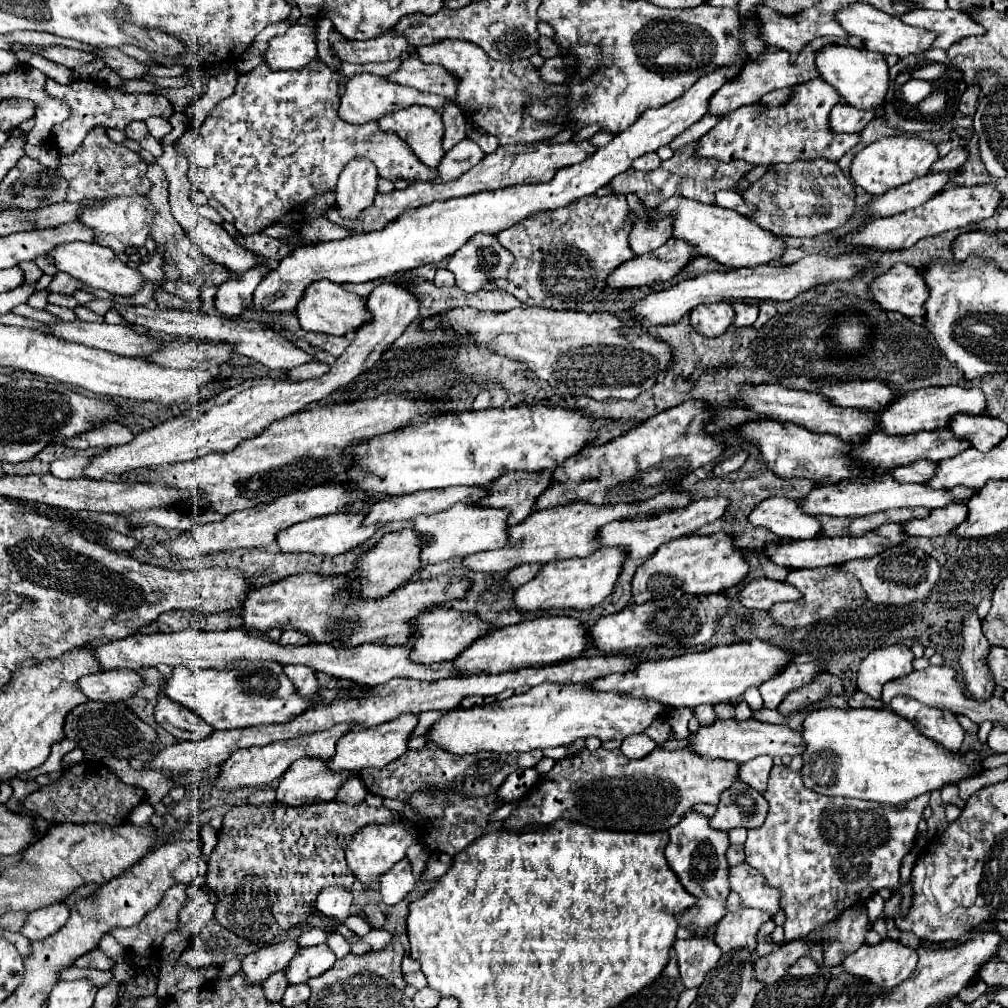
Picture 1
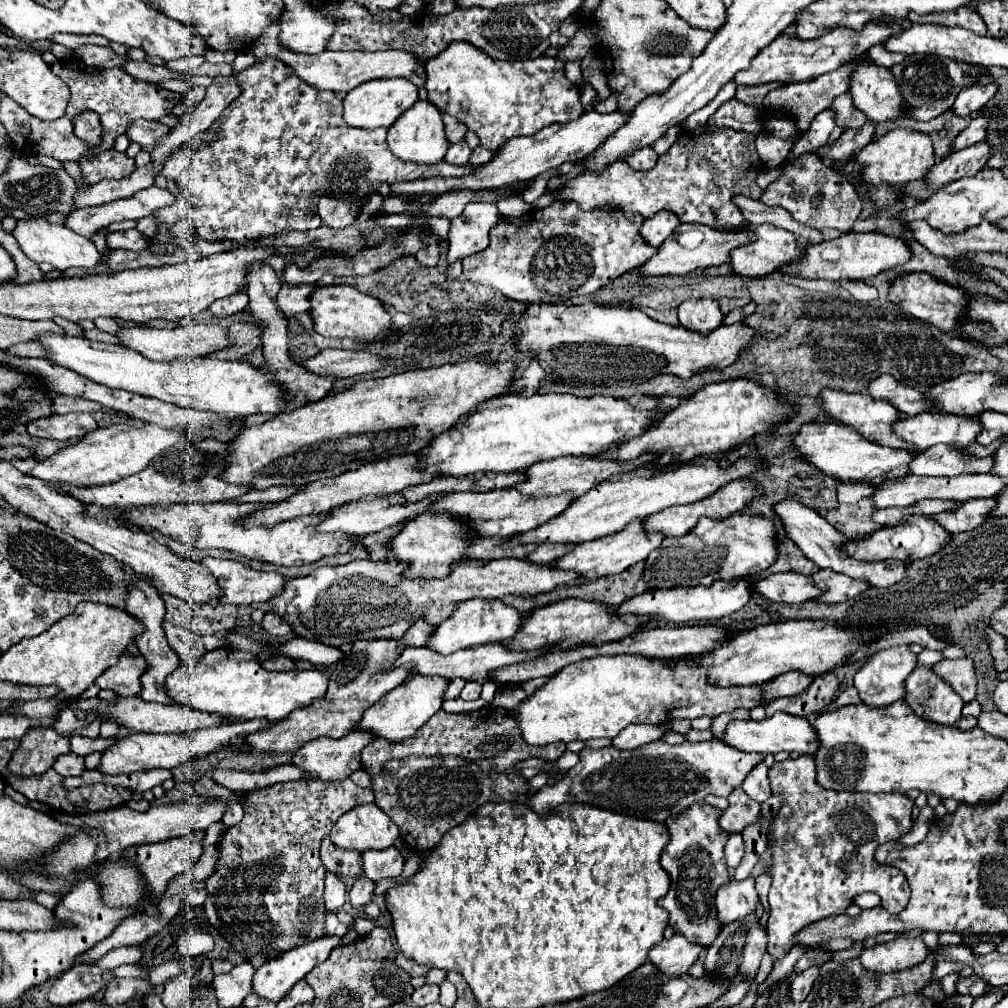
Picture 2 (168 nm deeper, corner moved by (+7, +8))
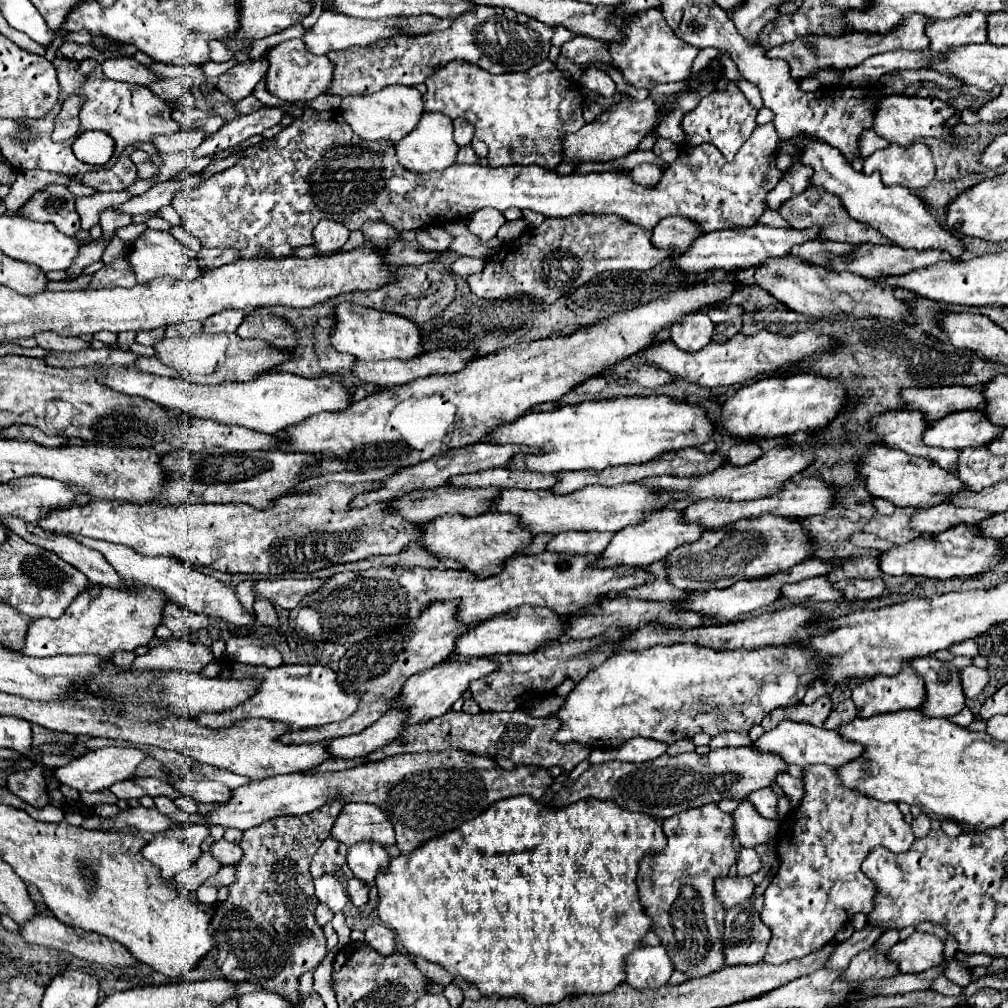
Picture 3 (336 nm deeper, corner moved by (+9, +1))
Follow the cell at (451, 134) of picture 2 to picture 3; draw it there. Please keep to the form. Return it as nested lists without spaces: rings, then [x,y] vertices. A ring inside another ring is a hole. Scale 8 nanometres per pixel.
[[[454,119],[454,141],[464,147],[464,145],[470,145],[472,141],[472,135],[474,135],[474,127],[464,121],[464,119]]]

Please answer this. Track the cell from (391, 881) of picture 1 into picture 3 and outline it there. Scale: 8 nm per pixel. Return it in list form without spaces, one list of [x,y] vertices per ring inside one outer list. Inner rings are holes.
[[[352,845],[352,849],[348,849],[348,857],[346,863],[350,867],[350,871],[354,873],[354,877],[370,883],[374,881],[376,873],[384,871],[388,867],[388,853],[386,849],[380,849],[380,845]]]

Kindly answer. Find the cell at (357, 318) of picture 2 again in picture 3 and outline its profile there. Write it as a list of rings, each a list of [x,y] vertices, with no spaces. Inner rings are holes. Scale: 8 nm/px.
[[[352,303],[338,305],[336,313],[336,325],[332,329],[332,347],[336,351],[344,351],[354,355],[360,361],[382,361],[382,359],[412,359],[424,353],[422,347],[422,335],[414,321],[408,321],[406,317],[396,317],[392,313],[380,313],[376,309],[366,309]]]

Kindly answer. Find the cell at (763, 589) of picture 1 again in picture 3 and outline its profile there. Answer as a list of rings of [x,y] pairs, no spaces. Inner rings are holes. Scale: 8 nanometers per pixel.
[[[812,577],[812,579],[804,579],[800,583],[784,585],[784,597],[788,597],[794,603],[834,601],[834,599],[840,599],[842,593],[838,589],[834,589],[826,577]]]

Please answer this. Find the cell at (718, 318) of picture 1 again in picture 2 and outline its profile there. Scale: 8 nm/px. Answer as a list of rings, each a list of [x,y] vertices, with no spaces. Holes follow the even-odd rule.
[[[686,300],[678,306],[678,320],[688,330],[708,334],[722,324],[724,316],[716,300]]]

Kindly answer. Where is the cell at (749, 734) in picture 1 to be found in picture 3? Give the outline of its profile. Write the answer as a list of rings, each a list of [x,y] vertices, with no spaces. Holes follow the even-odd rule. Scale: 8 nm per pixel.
[[[782,721],[776,729],[764,733],[756,743],[756,749],[764,753],[776,753],[784,757],[786,763],[796,763],[796,765],[812,765],[812,763],[824,763],[830,767],[840,767],[846,765],[848,761],[858,759],[864,753],[864,747],[856,741],[844,739],[838,735],[838,731],[828,731],[824,727],[812,727],[808,723],[796,723],[796,721]]]

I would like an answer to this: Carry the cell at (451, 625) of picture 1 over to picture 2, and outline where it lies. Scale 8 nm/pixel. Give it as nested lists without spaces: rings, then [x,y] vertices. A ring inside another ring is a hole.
[[[466,600],[456,606],[456,612],[448,616],[442,624],[436,626],[436,630],[430,634],[426,648],[434,650],[438,654],[452,654],[462,648],[478,646],[478,644],[488,644],[488,642],[502,642],[510,638],[522,620],[524,614],[520,614],[516,608],[504,604],[502,600]]]

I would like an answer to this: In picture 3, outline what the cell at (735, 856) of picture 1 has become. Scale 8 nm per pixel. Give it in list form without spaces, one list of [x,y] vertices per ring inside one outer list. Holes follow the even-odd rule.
[[[742,849],[738,859],[738,873],[740,875],[752,875],[762,869],[762,859],[754,849]]]

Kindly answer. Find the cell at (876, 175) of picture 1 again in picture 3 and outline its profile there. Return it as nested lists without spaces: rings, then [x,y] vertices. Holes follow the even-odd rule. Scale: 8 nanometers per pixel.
[[[916,141],[910,149],[890,143],[888,149],[880,149],[864,159],[864,173],[870,175],[874,171],[882,175],[886,187],[902,185],[914,191],[934,179],[934,161],[926,143]]]

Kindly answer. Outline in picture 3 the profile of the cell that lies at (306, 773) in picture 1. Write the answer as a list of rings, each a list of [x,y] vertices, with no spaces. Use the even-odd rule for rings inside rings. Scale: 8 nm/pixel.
[[[384,713],[380,721],[364,729],[362,733],[338,737],[328,741],[328,751],[334,759],[354,759],[354,757],[366,757],[368,753],[388,745],[388,741],[394,741],[400,737],[404,725],[404,713]]]

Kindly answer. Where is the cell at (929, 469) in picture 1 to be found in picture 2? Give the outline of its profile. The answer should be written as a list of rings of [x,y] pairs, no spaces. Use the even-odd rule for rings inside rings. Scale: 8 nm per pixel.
[[[936,444],[916,454],[910,462],[910,472],[920,476],[958,476],[990,472],[994,458],[966,460],[958,448]]]

